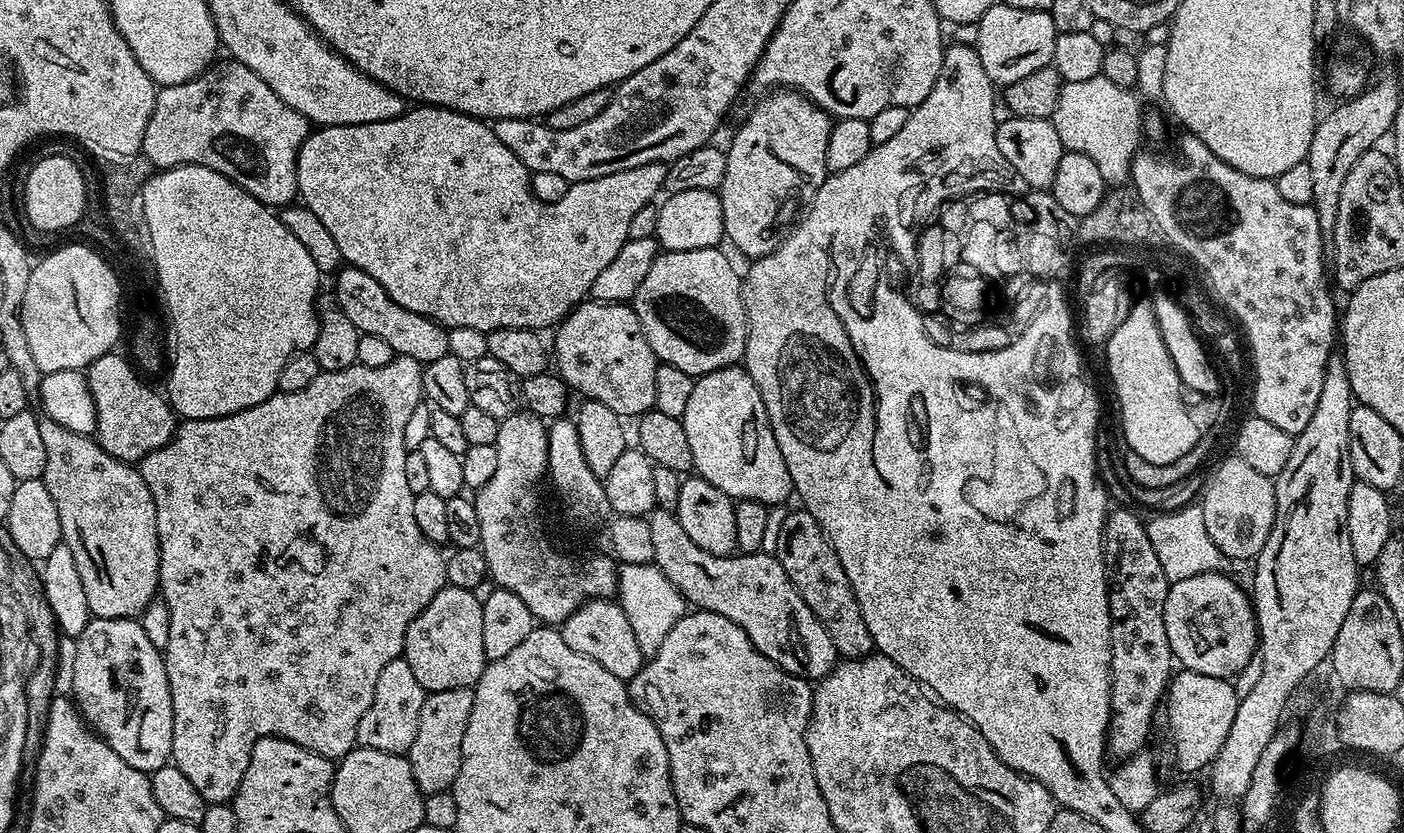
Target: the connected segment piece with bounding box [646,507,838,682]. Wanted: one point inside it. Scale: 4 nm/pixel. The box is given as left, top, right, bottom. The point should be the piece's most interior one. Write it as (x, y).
(751, 589)

